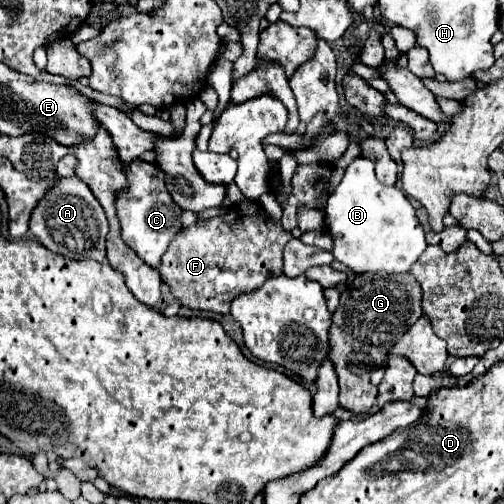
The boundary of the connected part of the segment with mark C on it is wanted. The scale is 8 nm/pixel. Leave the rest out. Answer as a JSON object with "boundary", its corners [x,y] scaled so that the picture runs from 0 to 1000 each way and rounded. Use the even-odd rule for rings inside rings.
{"boundary":[[[268,317],[260,329],[244,329],[256,361],[256,377],[232,393],[232,429],[240,437],[240,468],[248,484],[296,528],[315,532],[327,492],[359,456],[359,413],[343,401],[327,373],[327,345],[296,321]]]}

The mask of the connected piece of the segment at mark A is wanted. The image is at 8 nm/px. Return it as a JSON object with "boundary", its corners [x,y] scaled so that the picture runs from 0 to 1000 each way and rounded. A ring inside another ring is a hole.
{"boundary":[[[153,349],[137,353],[113,353],[109,365],[97,373],[89,393],[77,397],[69,417],[62,421],[58,437],[58,460],[101,500],[145,512],[145,516],[192,516],[208,520],[208,468],[216,460],[208,421],[200,405],[192,405],[192,393],[177,373],[165,365],[165,357],[153,357]]]}

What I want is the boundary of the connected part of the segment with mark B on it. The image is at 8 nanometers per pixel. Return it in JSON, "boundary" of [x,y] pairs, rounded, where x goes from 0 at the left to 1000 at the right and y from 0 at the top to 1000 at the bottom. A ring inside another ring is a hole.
{"boundary":[[[708,310],[685,337],[681,357],[661,377],[661,385],[649,393],[645,413],[645,448],[665,480],[661,508],[665,516],[681,520],[688,532],[704,536],[708,544],[720,540],[768,540],[768,544],[796,544],[815,536],[815,528],[827,520],[827,512],[847,492],[843,460],[831,437],[823,437],[823,417],[808,389],[788,377],[784,369],[764,369],[744,353],[740,325],[728,313]]]}

